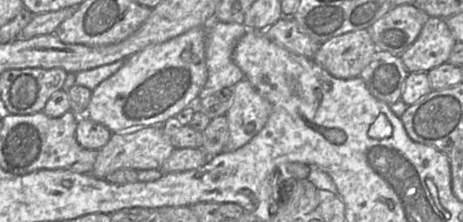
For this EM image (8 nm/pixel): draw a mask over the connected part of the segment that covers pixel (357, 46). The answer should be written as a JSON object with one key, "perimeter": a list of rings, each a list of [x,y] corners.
{"perimeter":[[[367,29],[348,32],[320,44],[314,60],[332,76],[358,77],[376,52]]]}

